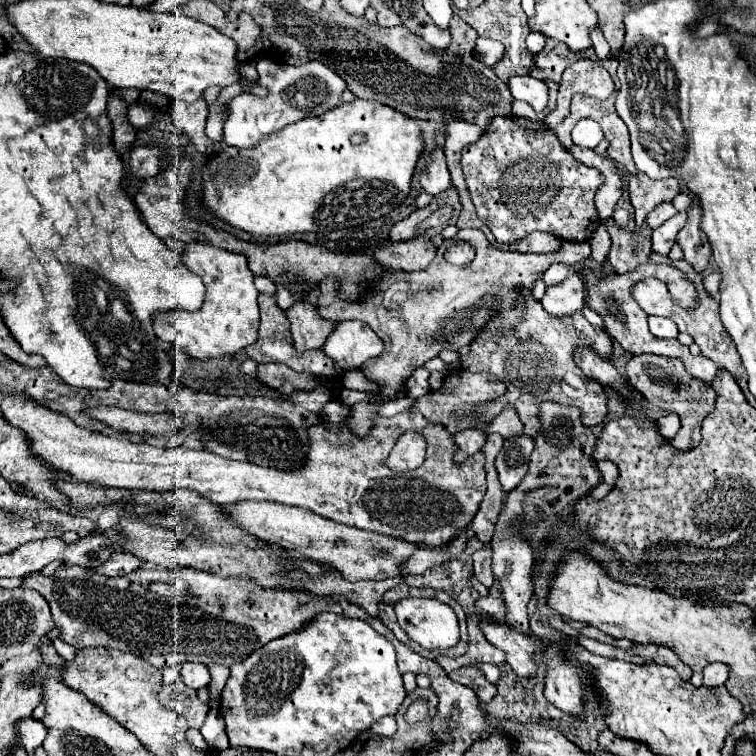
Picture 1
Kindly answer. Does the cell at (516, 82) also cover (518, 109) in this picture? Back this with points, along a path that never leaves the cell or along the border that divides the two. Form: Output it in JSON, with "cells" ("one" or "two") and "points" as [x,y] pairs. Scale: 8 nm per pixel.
{"cells":"two","points":[[514,100],[523,100],[524,102],[530,103],[538,112],[542,111],[547,106],[549,96],[549,87],[545,85],[544,80]]}

